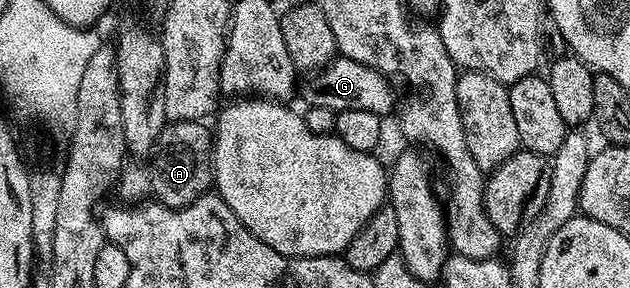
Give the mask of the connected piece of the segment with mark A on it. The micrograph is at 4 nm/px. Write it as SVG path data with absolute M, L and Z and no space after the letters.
M170 121L160 133L158 148L148 163L152 195L165 207L187 207L212 187L212 131L202 121Z

